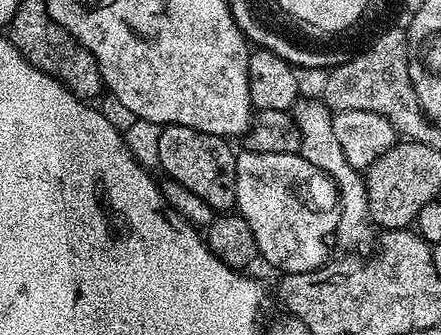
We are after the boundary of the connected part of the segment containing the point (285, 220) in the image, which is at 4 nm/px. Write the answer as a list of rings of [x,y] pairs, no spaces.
[[[242,149],[237,154],[235,196],[236,213],[241,214],[251,232],[255,232],[258,255],[266,258],[275,269],[285,274],[302,274],[326,265],[330,257],[329,242],[331,246],[341,216],[341,198],[337,195],[337,185],[301,153],[269,155]]]

